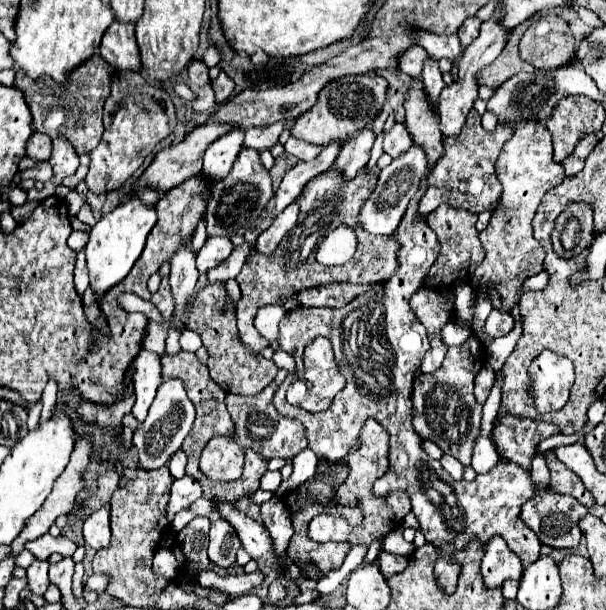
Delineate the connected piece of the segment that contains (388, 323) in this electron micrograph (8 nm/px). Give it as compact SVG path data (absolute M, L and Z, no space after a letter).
M425 180L421 190L413 196L401 226L397 228L397 242L401 244L397 252L399 274L389 282L383 282L383 292L369 292L357 296L343 308L305 308L299 306L285 314L279 326L279 344L285 352L293 354L298 372L304 371L303 352L315 338L325 336L333 344L335 362L341 376L347 380L345 388L335 396L331 406L323 412L307 412L299 406L291 406L285 400L285 390L296 380L289 373L285 382L277 388L273 396L273 406L281 416L299 420L305 426L309 448L329 462L341 460L359 436L359 430L367 418L375 418L383 430L389 434L389 470L373 485L373 494L385 498L395 490L409 494L413 504L413 514L427 542L441 550L441 558L435 564L435 576L439 586L449 594L455 590L459 578L459 566L453 564L451 552L467 546L471 538L487 542L491 536L499 534L511 546L511 550L521 558L523 566L529 566L541 550L537 534L521 520L521 508L539 490L549 488L549 468L543 454L533 456L531 468L525 470L519 464L499 462L491 472L479 474L473 482L453 480L439 460L433 460L423 450L423 438L415 432L411 424L411 392L413 378L419 372L425 350L429 350L429 338L425 326L415 318L409 300L425 284L425 278L435 264L441 244L433 230L429 230L425 218L417 214L417 202L425 192Z

